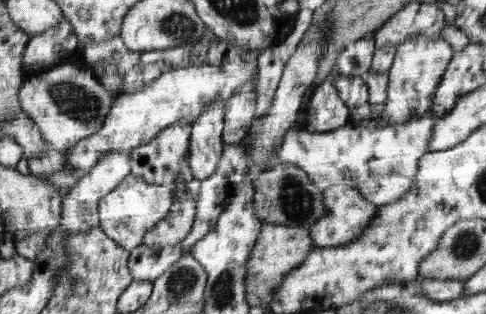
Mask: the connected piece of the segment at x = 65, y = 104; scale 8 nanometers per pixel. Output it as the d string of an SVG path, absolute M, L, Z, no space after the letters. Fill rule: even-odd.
M66 62L27 76L20 96L21 110L37 123L45 142L60 152L97 133L113 106L112 96L92 72L82 72Z

